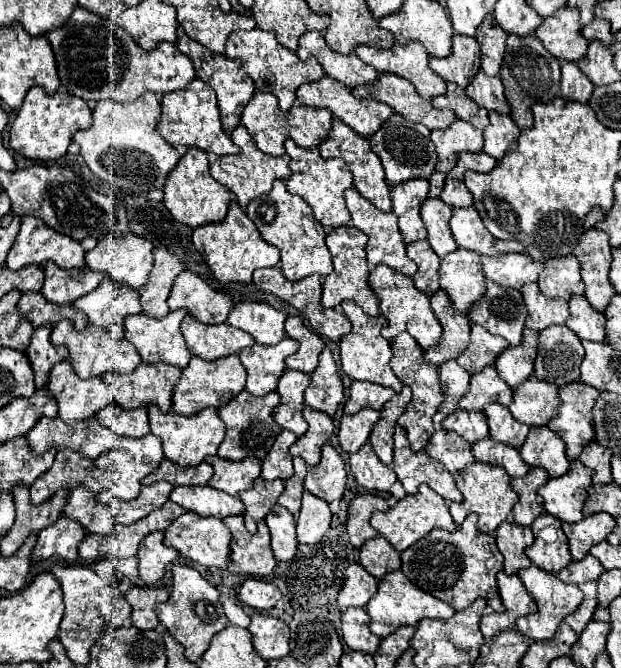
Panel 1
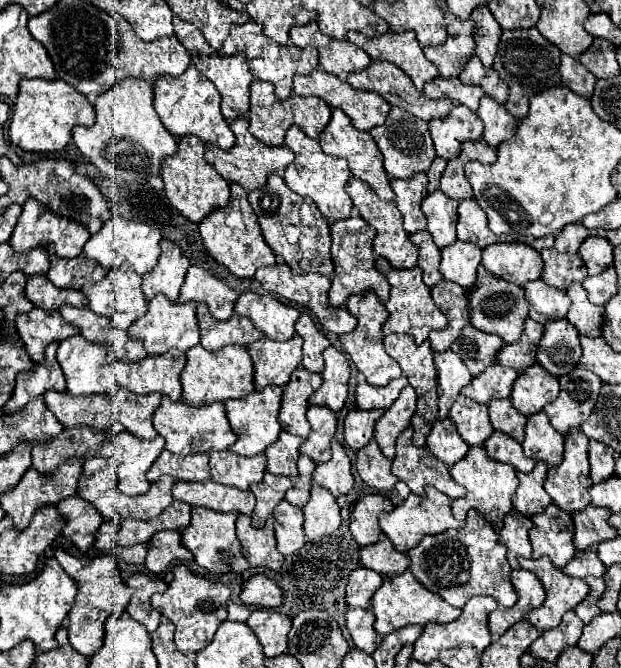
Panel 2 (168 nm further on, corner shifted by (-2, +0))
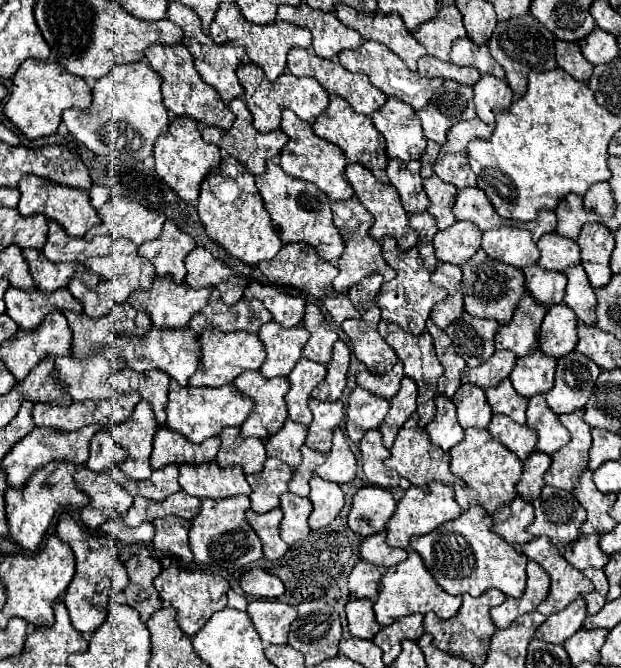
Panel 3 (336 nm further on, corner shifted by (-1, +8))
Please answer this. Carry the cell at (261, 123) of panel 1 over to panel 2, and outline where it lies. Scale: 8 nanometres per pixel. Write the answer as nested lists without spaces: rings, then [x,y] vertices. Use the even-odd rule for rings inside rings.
[[[255,81],[251,85],[251,111],[249,111],[249,131],[265,145],[279,147],[283,145],[283,137],[291,125],[297,125],[303,129],[303,133],[311,139],[317,139],[319,133],[325,129],[325,125],[331,119],[331,107],[317,99],[317,97],[289,97],[285,101],[279,101],[273,93],[273,85],[265,81]]]

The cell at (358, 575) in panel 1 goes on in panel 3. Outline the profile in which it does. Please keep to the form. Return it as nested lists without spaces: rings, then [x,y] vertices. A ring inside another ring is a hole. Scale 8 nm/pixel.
[[[358,561],[348,579],[350,597],[366,597],[366,599],[374,601],[378,597],[380,579],[382,579],[382,573],[376,565],[372,565],[368,561]]]

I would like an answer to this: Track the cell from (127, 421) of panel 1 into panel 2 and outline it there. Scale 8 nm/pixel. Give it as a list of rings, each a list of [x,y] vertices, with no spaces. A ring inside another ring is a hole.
[[[115,385],[107,397],[111,397],[111,413],[123,423],[123,427],[131,435],[139,439],[157,437],[151,417],[161,403],[161,395],[133,395],[123,387]]]

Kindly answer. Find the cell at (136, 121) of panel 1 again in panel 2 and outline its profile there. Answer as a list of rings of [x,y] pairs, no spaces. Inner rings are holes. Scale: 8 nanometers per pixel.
[[[123,79],[105,91],[95,101],[97,121],[93,127],[75,127],[73,141],[79,151],[107,173],[107,177],[119,177],[125,183],[149,181],[161,171],[163,159],[177,153],[177,141],[163,127],[153,109],[153,83],[145,79]]]

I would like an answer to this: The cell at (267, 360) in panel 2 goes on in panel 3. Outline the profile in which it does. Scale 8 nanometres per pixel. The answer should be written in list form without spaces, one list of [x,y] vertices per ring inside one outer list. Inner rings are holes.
[[[270,321],[264,327],[260,327],[258,333],[268,353],[264,365],[260,367],[260,373],[264,377],[290,375],[290,371],[302,357],[302,347],[310,339],[310,333],[304,327],[284,329],[276,321]]]

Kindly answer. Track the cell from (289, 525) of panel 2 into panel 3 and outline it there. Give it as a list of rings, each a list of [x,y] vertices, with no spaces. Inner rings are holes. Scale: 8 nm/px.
[[[284,493],[280,499],[280,509],[284,511],[282,519],[282,539],[292,545],[300,539],[306,539],[310,533],[308,517],[312,513],[312,503],[306,497],[296,497],[294,493]]]

